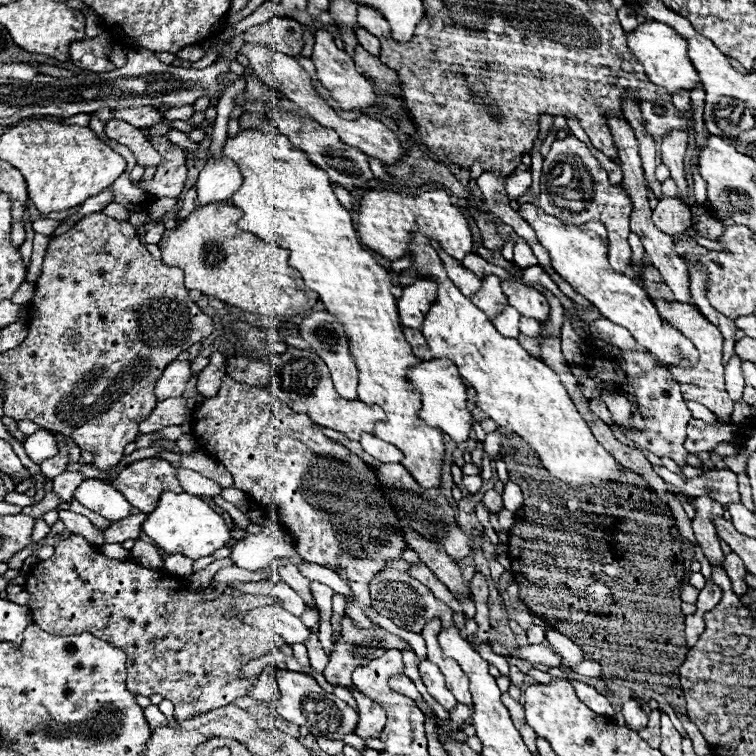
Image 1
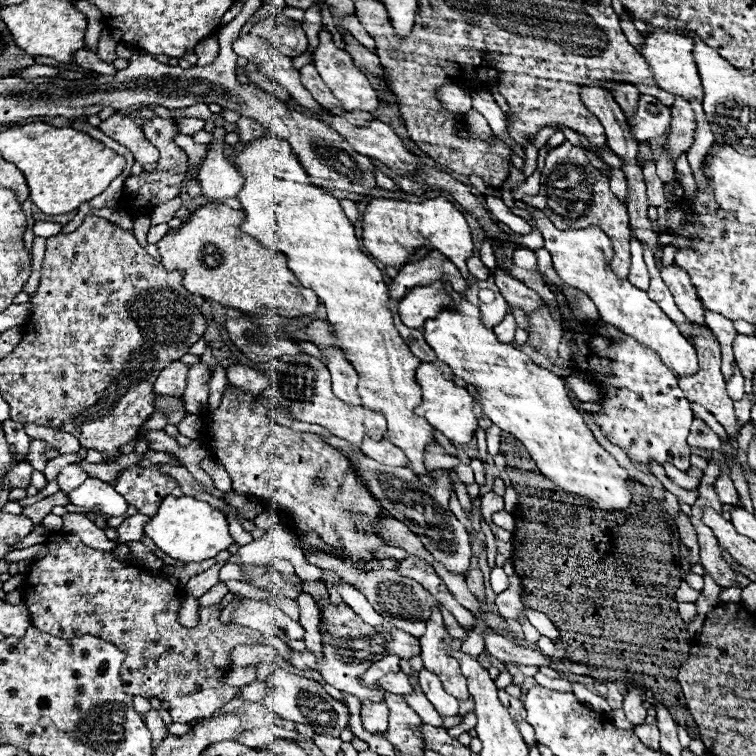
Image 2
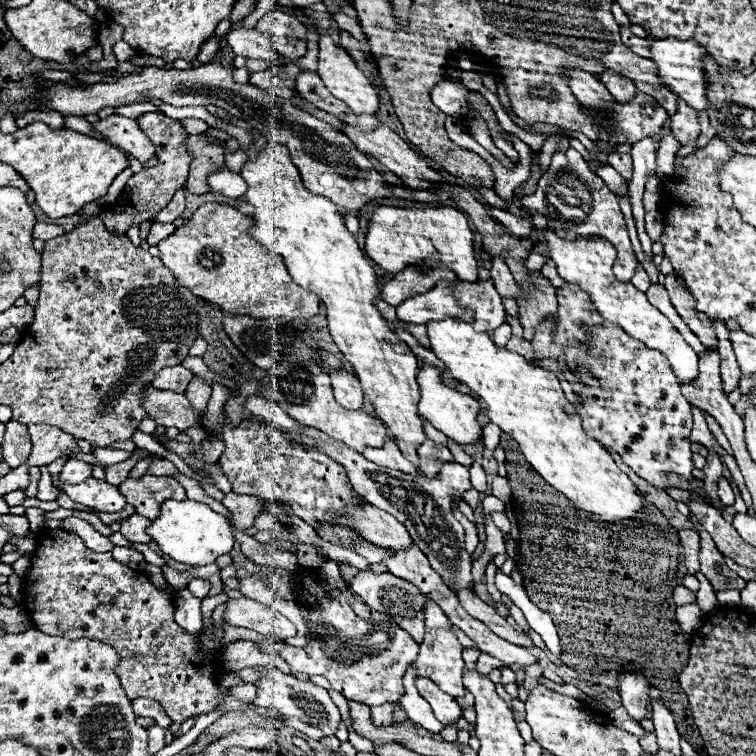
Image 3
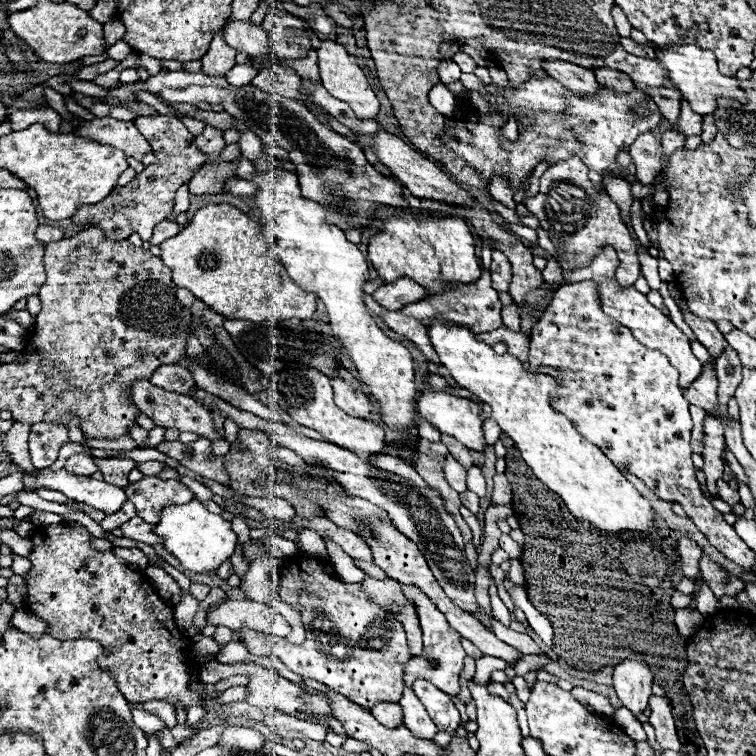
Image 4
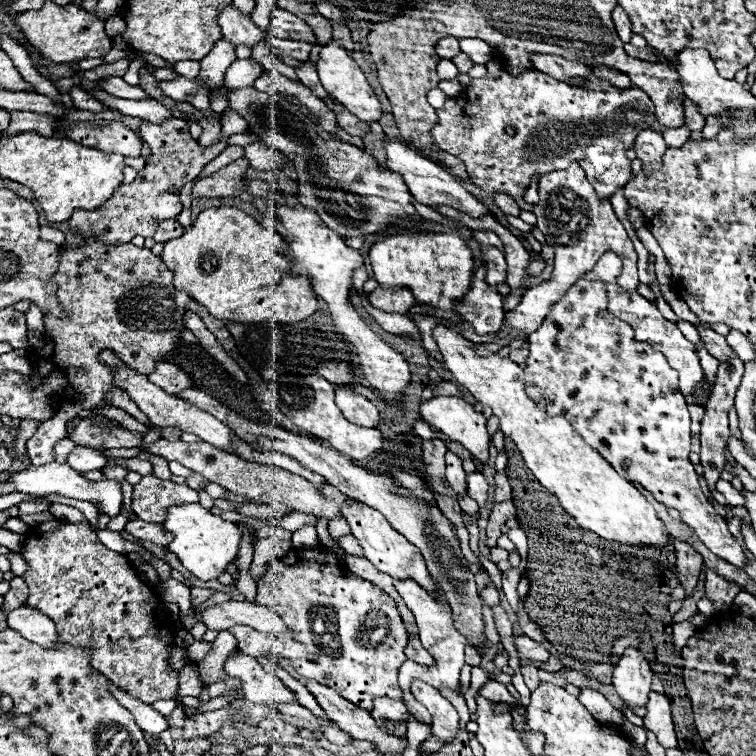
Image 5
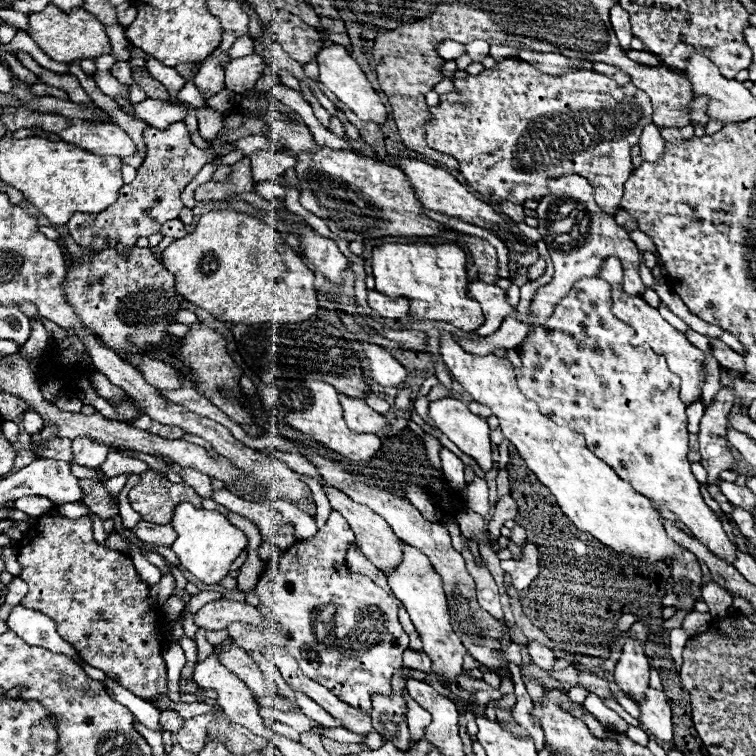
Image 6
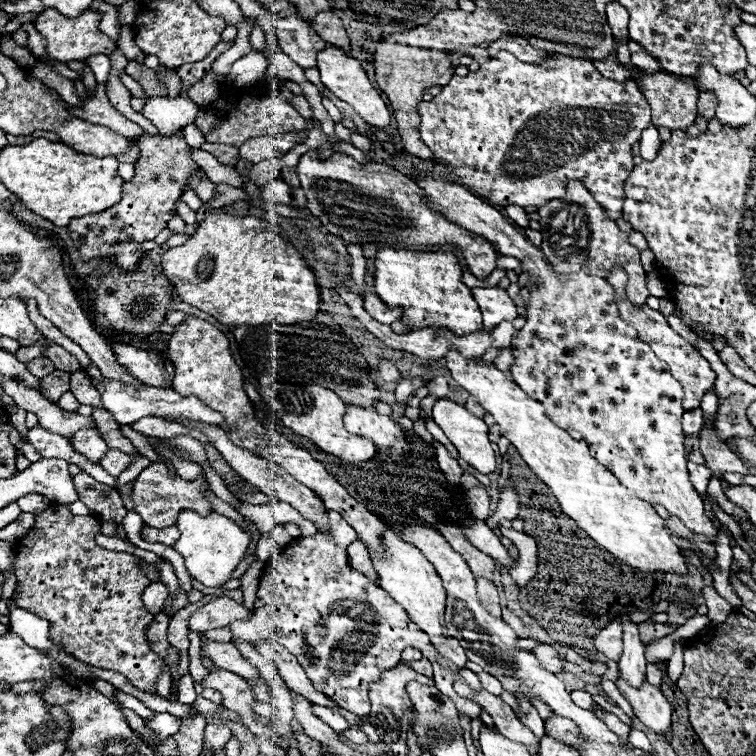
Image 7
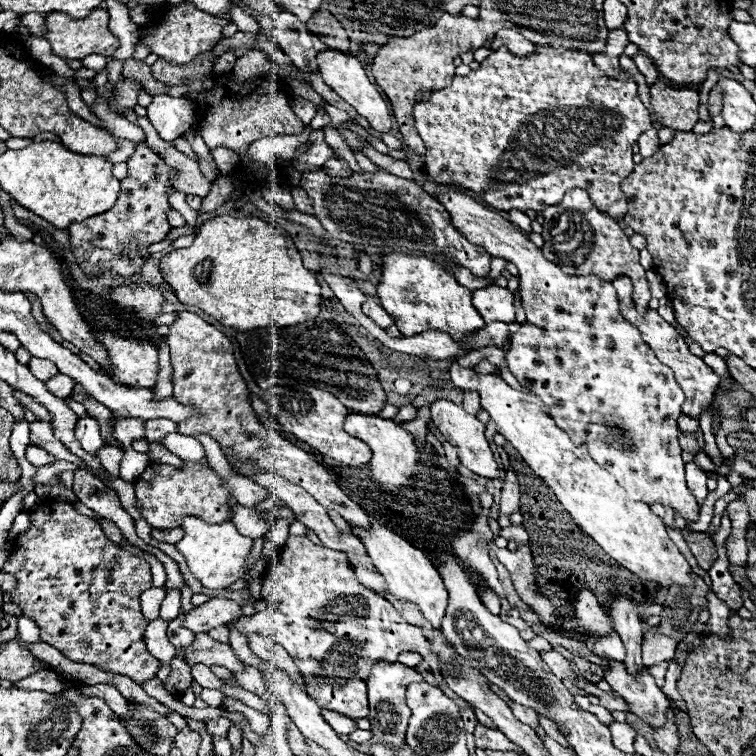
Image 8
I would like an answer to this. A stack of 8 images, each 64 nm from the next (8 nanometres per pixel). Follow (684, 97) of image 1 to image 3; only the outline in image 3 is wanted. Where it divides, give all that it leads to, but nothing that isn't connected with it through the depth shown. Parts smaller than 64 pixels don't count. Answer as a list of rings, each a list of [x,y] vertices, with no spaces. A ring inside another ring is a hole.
[[[678,100],[678,112],[670,118],[672,120],[672,134],[682,144],[696,140],[700,136],[700,124],[698,124],[698,112],[692,110],[684,100]]]

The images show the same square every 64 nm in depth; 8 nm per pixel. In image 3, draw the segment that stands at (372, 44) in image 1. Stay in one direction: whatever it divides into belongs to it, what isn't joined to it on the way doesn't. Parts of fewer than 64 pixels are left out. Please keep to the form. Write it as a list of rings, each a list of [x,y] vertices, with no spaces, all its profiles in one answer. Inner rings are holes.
[[[332,12],[332,18],[338,22],[340,30],[346,30],[346,32],[350,32],[350,34],[352,34],[356,40],[360,40],[362,44],[368,44],[366,36],[364,36],[364,32],[362,32],[362,28],[360,28],[360,24],[358,24],[354,18],[346,16],[344,12]]]

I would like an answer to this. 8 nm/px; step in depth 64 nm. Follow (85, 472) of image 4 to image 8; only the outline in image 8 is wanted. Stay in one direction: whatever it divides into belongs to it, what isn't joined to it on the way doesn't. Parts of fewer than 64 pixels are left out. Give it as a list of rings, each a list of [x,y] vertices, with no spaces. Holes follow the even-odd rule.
[[[90,414],[78,416],[78,422],[76,422],[76,438],[80,440],[82,448],[88,450],[90,454],[96,454],[96,450],[104,446],[102,438],[100,438],[98,420],[94,416],[90,416]]]

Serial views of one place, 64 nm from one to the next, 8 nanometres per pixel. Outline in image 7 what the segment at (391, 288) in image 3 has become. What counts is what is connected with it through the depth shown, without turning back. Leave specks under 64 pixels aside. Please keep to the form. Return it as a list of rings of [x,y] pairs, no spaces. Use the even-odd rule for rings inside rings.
[[[366,294],[366,298],[364,298],[364,310],[374,320],[378,320],[380,324],[386,324],[386,326],[390,326],[394,320],[398,320],[402,316],[402,308],[390,310],[376,294]]]

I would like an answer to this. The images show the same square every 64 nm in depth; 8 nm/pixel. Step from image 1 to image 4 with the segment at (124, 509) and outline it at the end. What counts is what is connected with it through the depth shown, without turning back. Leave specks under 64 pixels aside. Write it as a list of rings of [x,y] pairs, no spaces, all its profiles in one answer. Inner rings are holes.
[[[38,468],[36,472],[24,474],[22,478],[24,490],[38,492],[42,488],[62,492],[70,500],[84,502],[88,506],[94,506],[96,510],[102,510],[104,514],[114,514],[122,508],[126,502],[126,494],[122,488],[108,484],[104,480],[94,478],[76,478],[70,472],[62,470],[50,470],[50,468]]]

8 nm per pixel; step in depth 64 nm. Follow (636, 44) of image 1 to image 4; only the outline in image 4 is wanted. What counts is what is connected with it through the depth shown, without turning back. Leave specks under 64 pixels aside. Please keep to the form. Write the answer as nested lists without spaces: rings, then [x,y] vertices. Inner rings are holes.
[[[684,44],[684,46],[670,46],[664,50],[656,50],[658,56],[656,60],[660,64],[666,66],[670,80],[678,86],[680,94],[684,96],[684,100],[690,102],[692,110],[698,114],[712,114],[716,110],[716,100],[718,98],[732,98],[738,102],[748,102],[748,96],[744,94],[744,90],[740,90],[740,86],[736,86],[736,78],[730,76],[722,76],[716,68],[716,58],[710,50],[702,50],[694,44]]]

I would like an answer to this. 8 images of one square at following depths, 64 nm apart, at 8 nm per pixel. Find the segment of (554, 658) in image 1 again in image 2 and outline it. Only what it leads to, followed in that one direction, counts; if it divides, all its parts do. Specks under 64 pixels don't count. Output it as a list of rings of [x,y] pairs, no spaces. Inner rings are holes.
[[[484,630],[484,646],[486,646],[486,652],[490,652],[494,658],[498,658],[504,664],[524,664],[524,666],[548,664],[548,660],[540,652],[518,646],[508,638],[496,634],[494,630]]]

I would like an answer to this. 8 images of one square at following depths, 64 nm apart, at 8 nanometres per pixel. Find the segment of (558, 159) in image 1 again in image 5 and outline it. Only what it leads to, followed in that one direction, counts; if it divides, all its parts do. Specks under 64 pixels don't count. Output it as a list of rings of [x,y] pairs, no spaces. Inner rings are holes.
[[[572,162],[568,170],[544,174],[540,178],[538,194],[540,194],[540,202],[534,206],[534,214],[538,218],[538,230],[544,234],[546,244],[556,248],[552,278],[548,282],[542,282],[536,288],[528,288],[524,292],[520,304],[506,316],[504,326],[498,332],[498,338],[494,342],[474,344],[476,350],[480,350],[480,354],[484,354],[484,350],[488,350],[488,354],[494,354],[504,346],[510,346],[510,342],[514,338],[518,338],[520,334],[522,336],[532,334],[532,330],[536,330],[544,322],[544,318],[548,316],[552,306],[564,296],[568,286],[572,286],[576,280],[580,280],[582,274],[592,270],[596,266],[598,258],[608,250],[618,254],[624,262],[622,274],[618,276],[618,284],[624,290],[638,290],[638,286],[640,286],[634,244],[628,238],[628,232],[624,230],[620,220],[616,218],[610,202],[598,200],[592,184],[586,180],[586,174],[578,166],[578,162]],[[520,316],[524,318],[524,322],[520,322]]]

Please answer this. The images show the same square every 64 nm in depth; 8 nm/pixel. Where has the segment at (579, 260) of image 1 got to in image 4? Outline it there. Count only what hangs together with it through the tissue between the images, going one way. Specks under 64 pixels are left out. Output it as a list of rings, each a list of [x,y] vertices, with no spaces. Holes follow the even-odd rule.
[[[604,246],[602,252],[590,262],[590,266],[582,268],[582,270],[574,270],[574,272],[564,272],[564,278],[566,282],[584,282],[584,280],[592,280],[598,284],[598,292],[600,292],[600,298],[602,298],[602,310],[610,316],[610,318],[616,318],[620,324],[628,326],[634,334],[636,340],[640,340],[644,346],[648,348],[656,348],[660,350],[664,356],[668,356],[670,364],[680,372],[680,388],[688,388],[700,374],[702,374],[702,364],[700,360],[692,354],[690,350],[690,340],[688,336],[684,336],[676,326],[674,322],[664,316],[658,308],[654,308],[644,294],[640,294],[638,290],[634,290],[632,286],[630,288],[622,288],[616,280],[614,280],[614,272],[616,272],[616,266],[620,264],[618,256],[616,256],[616,250],[612,246]]]

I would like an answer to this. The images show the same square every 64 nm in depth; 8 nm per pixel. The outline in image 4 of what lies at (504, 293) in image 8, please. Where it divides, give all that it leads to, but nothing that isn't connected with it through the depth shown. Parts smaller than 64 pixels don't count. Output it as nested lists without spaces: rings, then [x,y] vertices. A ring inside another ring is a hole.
[[[484,270],[476,282],[470,283],[468,286],[448,288],[440,296],[432,296],[432,298],[424,298],[414,304],[408,304],[402,308],[402,314],[412,316],[416,320],[450,320],[450,322],[458,322],[458,324],[468,324],[473,331],[476,331],[475,334],[482,334],[502,326],[500,310],[502,310],[502,304],[500,304],[498,292],[490,286],[490,276]]]

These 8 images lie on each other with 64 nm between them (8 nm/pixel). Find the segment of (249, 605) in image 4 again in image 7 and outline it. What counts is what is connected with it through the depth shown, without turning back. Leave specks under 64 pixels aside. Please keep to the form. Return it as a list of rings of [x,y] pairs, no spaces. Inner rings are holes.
[[[214,598],[208,604],[200,606],[188,620],[188,628],[196,630],[200,634],[214,630],[214,628],[222,628],[232,624],[234,620],[246,620],[250,618],[252,612],[248,612],[242,604],[234,602],[232,598]]]

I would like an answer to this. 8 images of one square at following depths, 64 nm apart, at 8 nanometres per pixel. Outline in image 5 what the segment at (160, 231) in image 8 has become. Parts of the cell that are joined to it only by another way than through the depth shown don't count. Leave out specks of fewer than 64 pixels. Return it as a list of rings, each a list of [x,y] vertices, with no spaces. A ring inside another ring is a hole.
[[[226,110],[224,120],[222,120],[220,142],[216,142],[212,146],[202,147],[198,146],[198,142],[190,136],[185,119],[170,118],[164,124],[142,122],[140,134],[152,150],[152,156],[146,162],[144,170],[138,172],[134,182],[122,184],[114,192],[114,196],[98,210],[94,210],[94,212],[76,210],[68,222],[70,230],[76,236],[82,236],[82,240],[96,236],[96,238],[100,238],[100,242],[108,242],[112,246],[118,246],[120,242],[132,242],[134,236],[152,238],[152,234],[156,232],[156,226],[160,222],[176,218],[182,212],[182,204],[178,198],[180,188],[186,182],[192,182],[202,172],[202,168],[228,146],[228,142],[226,142],[228,136],[242,134],[246,130],[248,130],[248,122],[244,118],[240,118],[240,114],[236,114],[234,110]]]

